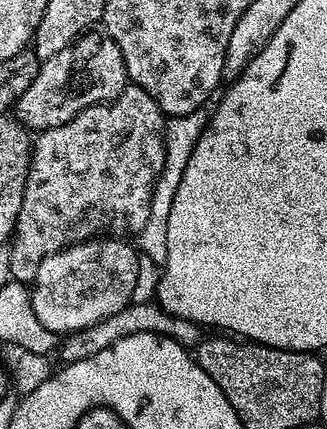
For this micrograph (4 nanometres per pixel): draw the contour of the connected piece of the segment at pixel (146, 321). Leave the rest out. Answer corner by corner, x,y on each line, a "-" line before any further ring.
133,300
118,312
114,312
114,316
106,316
101,322
95,322
84,330
67,335
59,347
58,354
64,357
65,363
86,360
86,356
94,356
98,352
102,352
107,346
113,346
127,334
162,334
165,338
173,338
179,346
192,348
199,343
202,330
190,320
175,318
173,314
167,314
155,301
139,302
139,300

